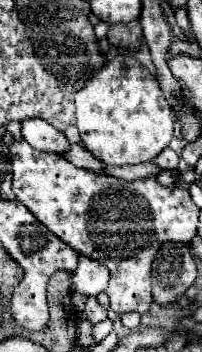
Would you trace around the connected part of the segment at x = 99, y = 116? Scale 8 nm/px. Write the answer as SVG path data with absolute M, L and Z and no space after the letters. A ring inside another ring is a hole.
M123 54L107 60L105 66L75 94L75 114L85 148L105 164L123 166L153 160L173 136L173 112L163 90L157 86L157 78L139 60Z

